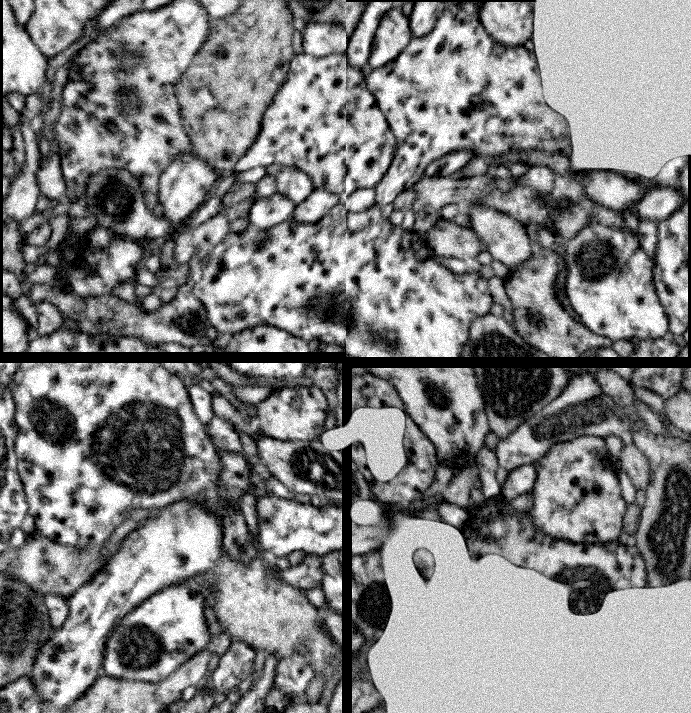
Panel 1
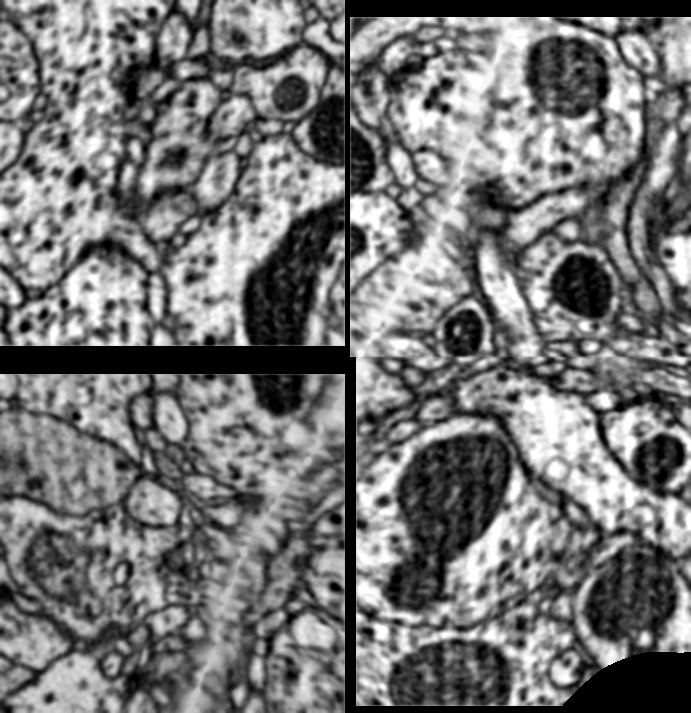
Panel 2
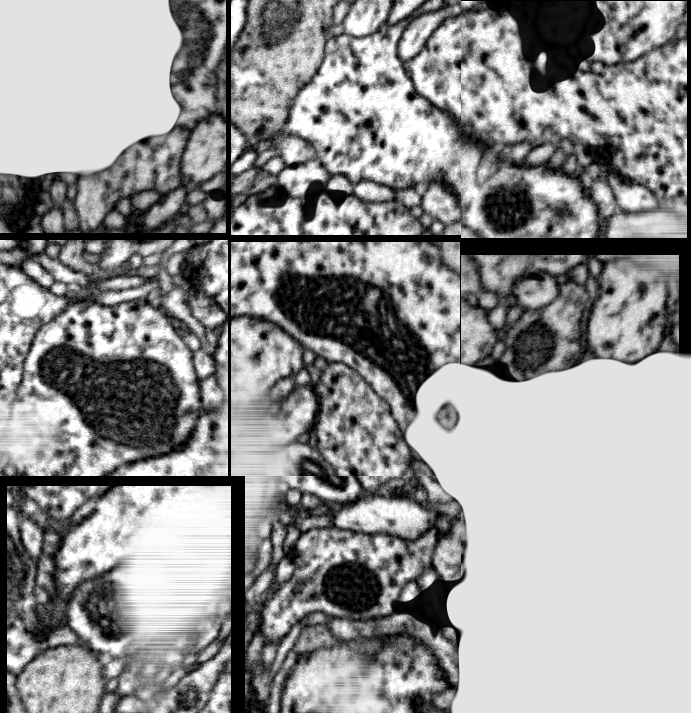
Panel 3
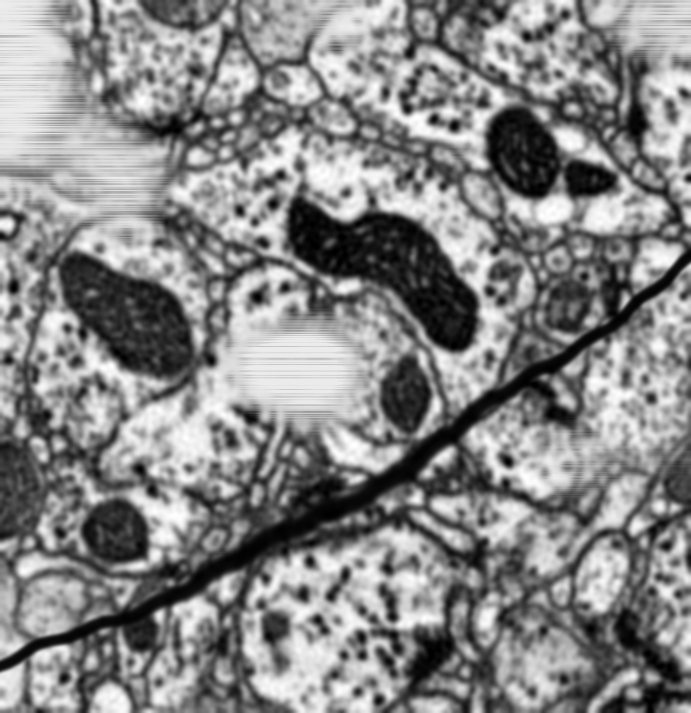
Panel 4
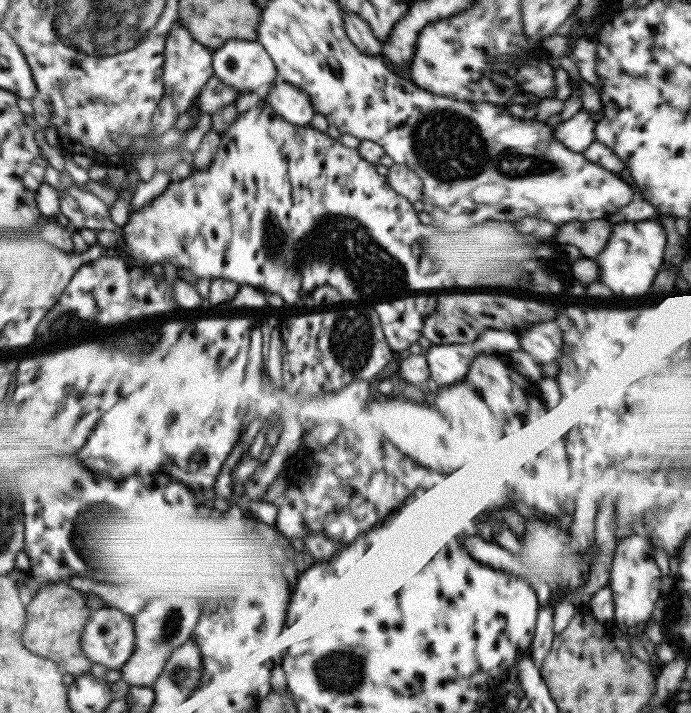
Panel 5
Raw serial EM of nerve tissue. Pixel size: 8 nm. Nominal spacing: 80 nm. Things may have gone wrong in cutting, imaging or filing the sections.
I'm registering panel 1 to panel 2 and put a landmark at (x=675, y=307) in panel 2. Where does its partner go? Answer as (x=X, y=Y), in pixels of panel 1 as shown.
(x=361, y=695)

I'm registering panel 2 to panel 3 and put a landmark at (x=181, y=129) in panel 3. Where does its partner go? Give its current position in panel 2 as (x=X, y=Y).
(x=136, y=531)

